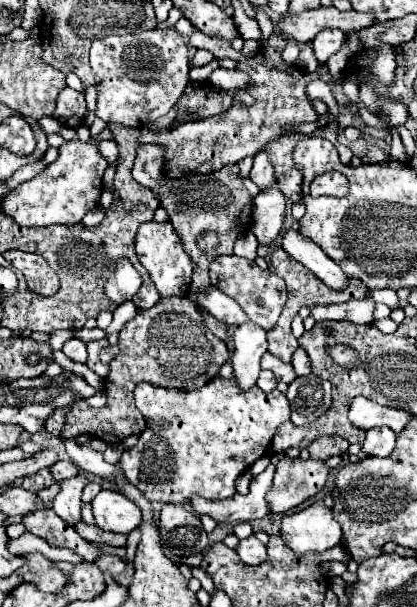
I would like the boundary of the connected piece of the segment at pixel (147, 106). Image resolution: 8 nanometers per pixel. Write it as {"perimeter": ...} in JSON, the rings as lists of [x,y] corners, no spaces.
{"perimeter":[[[153,28],[127,36],[105,36],[91,46],[91,68],[95,72],[97,108],[103,122],[141,126],[167,114],[189,82],[189,46],[175,30]]]}

